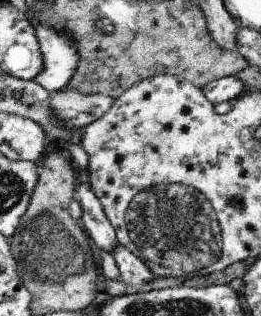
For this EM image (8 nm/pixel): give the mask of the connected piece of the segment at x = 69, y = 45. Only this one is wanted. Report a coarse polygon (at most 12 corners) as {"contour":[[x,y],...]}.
{"contour":[[44,22],[35,31],[44,64],[34,81],[64,89],[78,68],[77,44]]}

